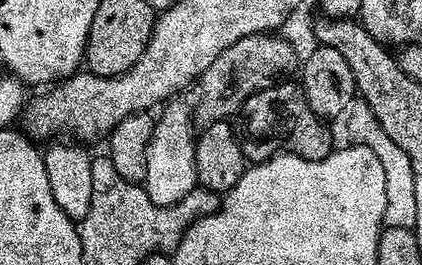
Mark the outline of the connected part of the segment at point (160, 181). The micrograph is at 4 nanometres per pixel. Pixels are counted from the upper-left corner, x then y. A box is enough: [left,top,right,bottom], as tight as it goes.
[142,96,198,208]

